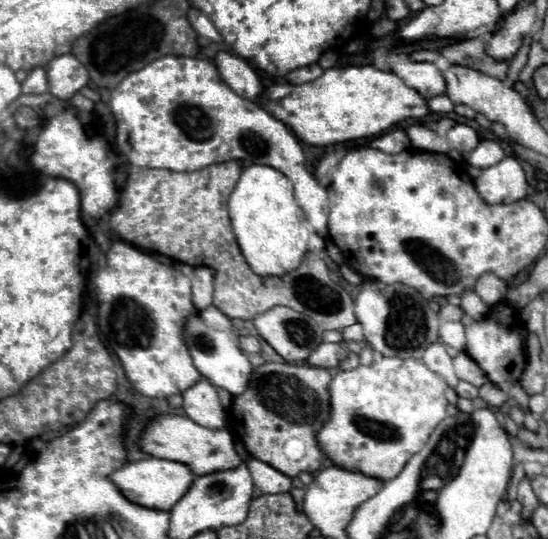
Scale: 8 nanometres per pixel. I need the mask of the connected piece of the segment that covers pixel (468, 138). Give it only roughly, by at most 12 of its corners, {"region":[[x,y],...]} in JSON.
{"region":[[468,125],[448,131],[450,145],[470,153],[480,143],[478,133]]}

